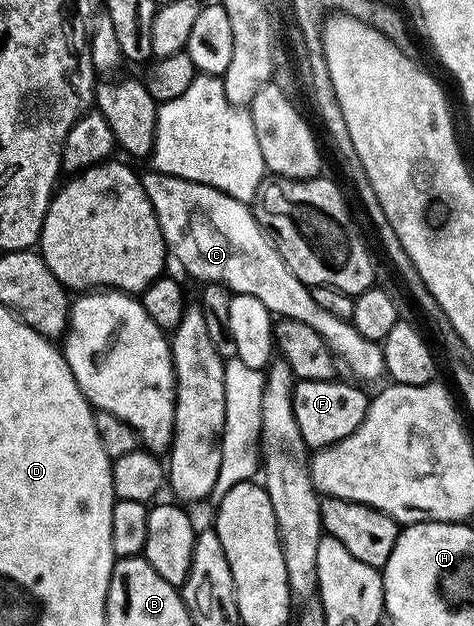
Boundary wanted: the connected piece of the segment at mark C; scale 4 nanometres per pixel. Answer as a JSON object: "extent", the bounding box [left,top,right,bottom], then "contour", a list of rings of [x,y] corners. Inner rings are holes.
{"extent":[141,169,387,385],"contour":[[[154,169],[142,172],[141,178],[145,193],[149,197],[149,205],[153,205],[153,213],[161,225],[163,239],[167,242],[168,256],[181,261],[181,265],[185,265],[187,274],[192,280],[200,279],[200,284],[203,285],[220,283],[234,294],[257,297],[261,305],[269,308],[272,316],[301,321],[301,325],[309,325],[309,329],[317,329],[317,333],[321,333],[325,345],[336,360],[342,366],[343,363],[347,366],[348,373],[352,375],[348,376],[352,380],[368,385],[367,383],[375,383],[379,378],[384,378],[387,366],[382,346],[374,339],[361,337],[361,333],[357,333],[357,329],[350,321],[333,317],[333,313],[321,309],[321,305],[313,301],[311,288],[296,277],[293,269],[289,269],[289,265],[285,265],[281,253],[275,248],[271,238],[263,230],[263,226],[255,219],[254,210],[246,202],[235,200],[227,196],[224,191],[211,188],[209,185],[183,180],[177,176],[163,175],[162,172]]]}

